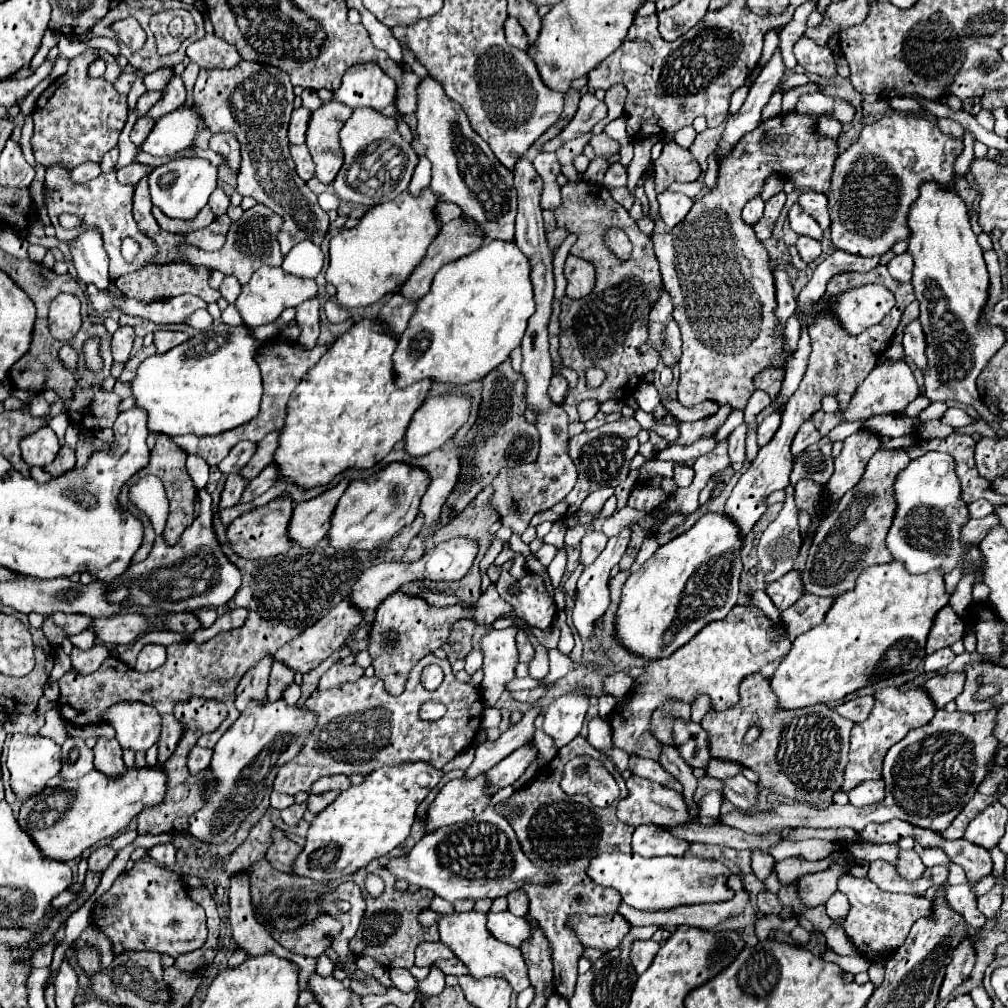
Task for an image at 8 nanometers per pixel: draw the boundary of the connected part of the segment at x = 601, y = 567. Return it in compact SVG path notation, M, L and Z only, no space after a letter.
M621 537L609 539L603 553L591 563L585 565L579 581L577 581L577 601L573 609L573 623L583 641L593 635L593 623L599 619L609 607L609 571L617 565L627 549L627 541Z

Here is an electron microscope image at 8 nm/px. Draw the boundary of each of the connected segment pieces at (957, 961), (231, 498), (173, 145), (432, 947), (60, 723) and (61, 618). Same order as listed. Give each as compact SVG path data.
M969 943L959 945L951 957L951 963L947 965L947 973L939 991L939 1001L949 999L957 985L961 985L965 979L969 979L973 965L975 965L975 949L971 949Z
M229 475L227 477L227 483L225 483L225 489L223 489L223 493L221 493L221 501L219 501L219 511L223 511L223 509L227 509L227 507L233 507L233 505L237 505L237 501L241 499L241 493L243 493L243 489L245 489L245 485L247 485L247 481L239 475Z
M181 107L157 119L153 133L141 145L141 151L153 157L171 157L177 151L183 151L191 143L195 143L201 123L203 121L195 109Z
M441 941L419 943L415 965L417 967L431 967L437 959L451 959L451 957L453 957L451 949L447 949L447 945L443 945Z
M57 707L45 713L45 725L39 729L37 735L51 737L57 745L63 745L63 741L69 739L69 733L67 733L67 729L65 729L65 721L61 719Z
M55 613L53 615L53 623L57 627L61 627L67 635L77 635L81 631L85 631L91 623L89 615L67 615L67 613Z

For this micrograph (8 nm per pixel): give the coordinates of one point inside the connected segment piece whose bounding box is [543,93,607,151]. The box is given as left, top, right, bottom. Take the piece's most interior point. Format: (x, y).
(591, 110)

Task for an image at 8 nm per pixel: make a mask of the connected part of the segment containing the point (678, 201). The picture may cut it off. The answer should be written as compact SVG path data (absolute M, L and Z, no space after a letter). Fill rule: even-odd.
M663 191L663 193L647 193L649 197L649 205L651 205L651 219L657 219L657 215L661 213L663 221L669 229L672 229L683 221L683 217L689 213L693 199L689 199L683 193L671 193L671 191ZM659 201L659 203L657 203ZM659 209L659 213L657 213Z

